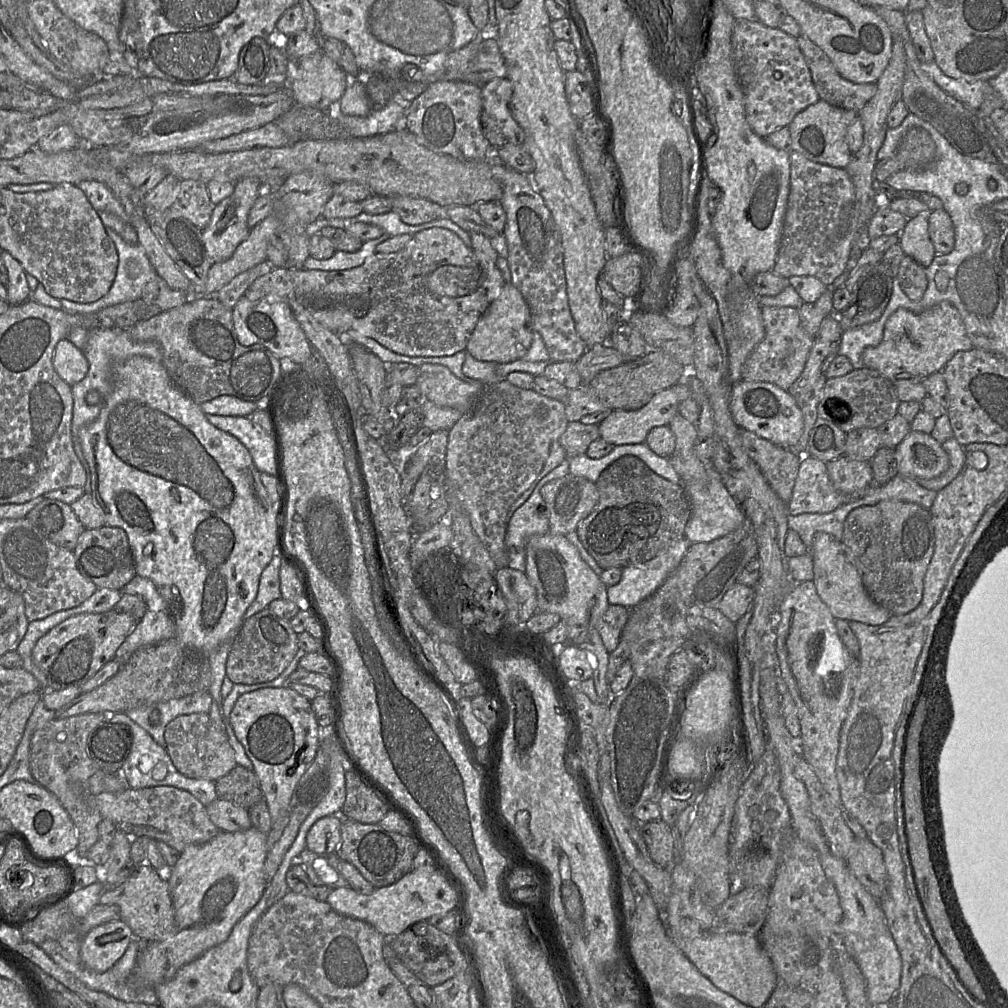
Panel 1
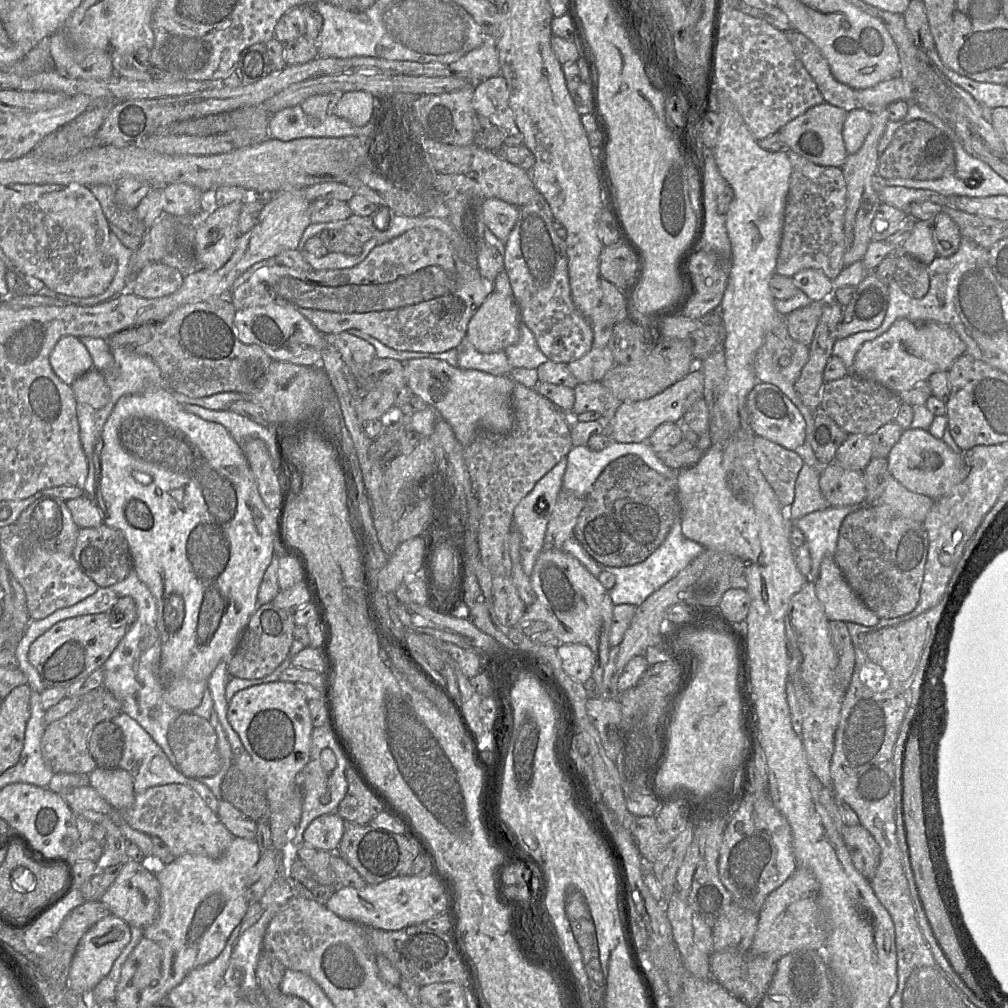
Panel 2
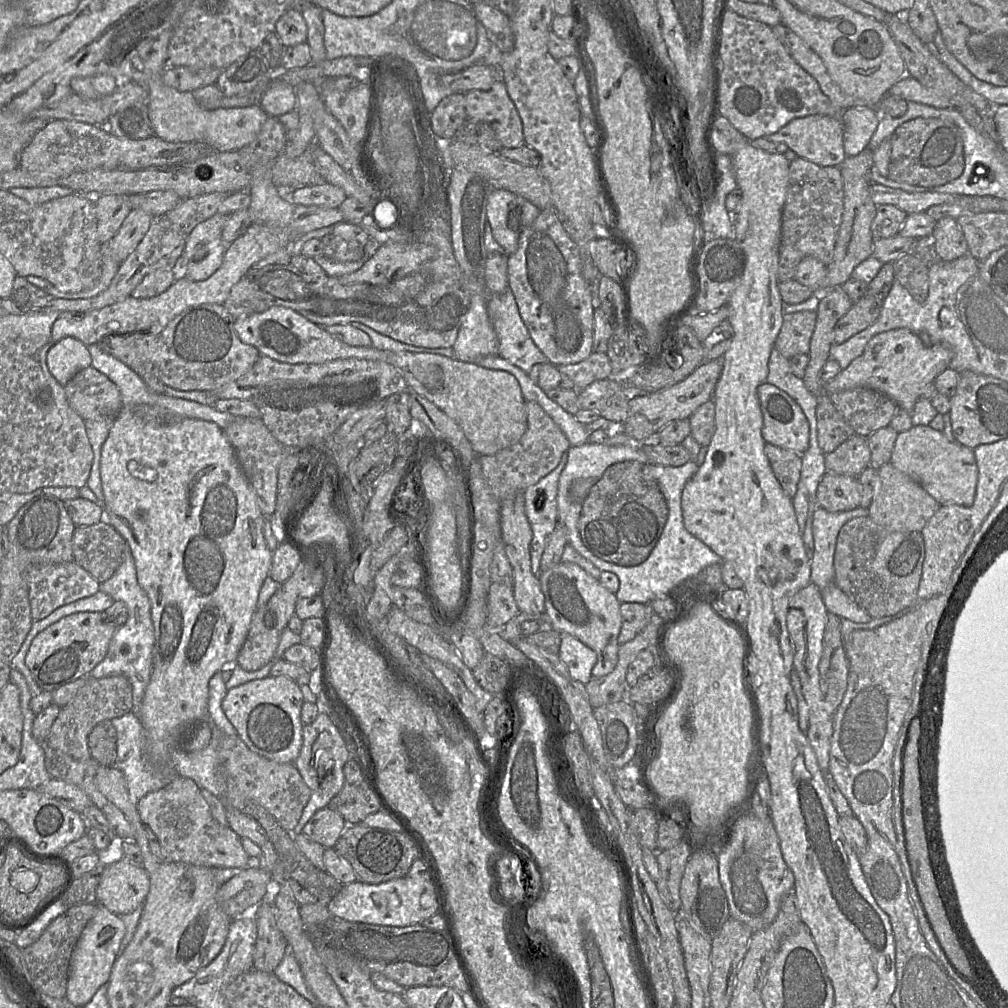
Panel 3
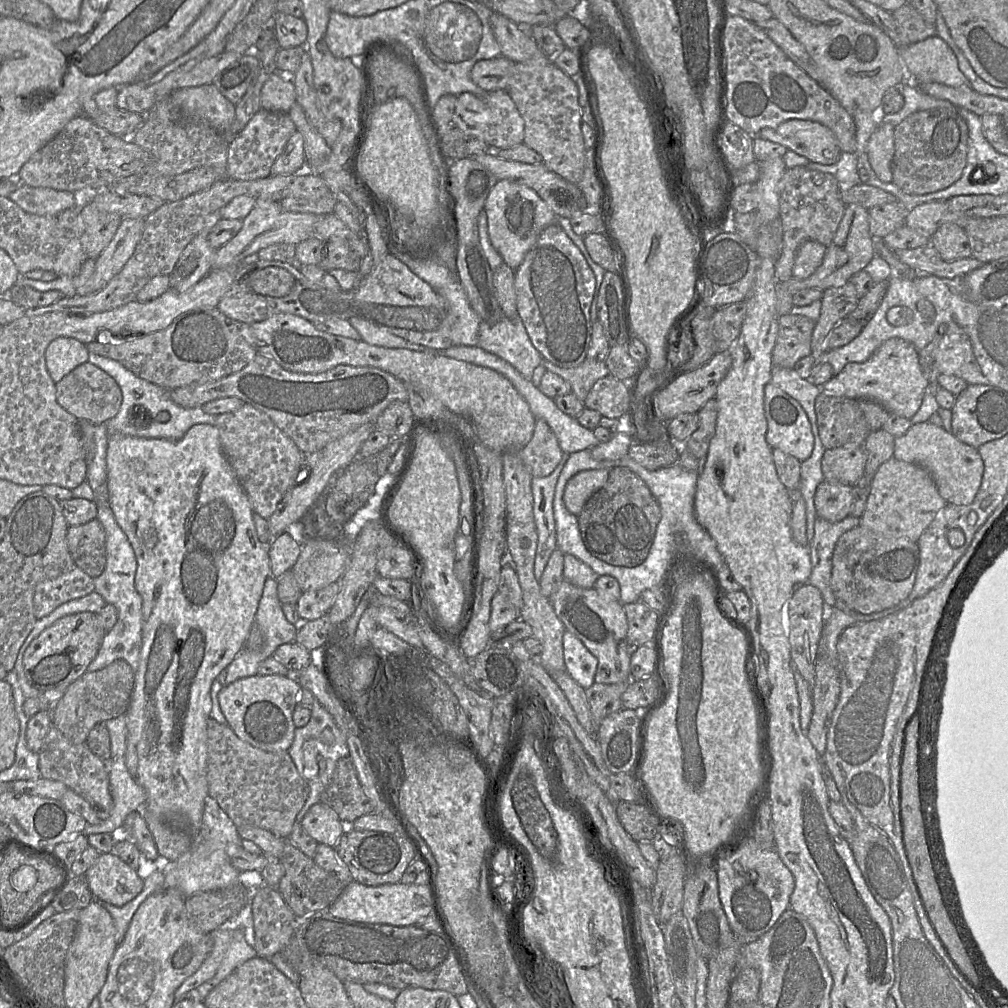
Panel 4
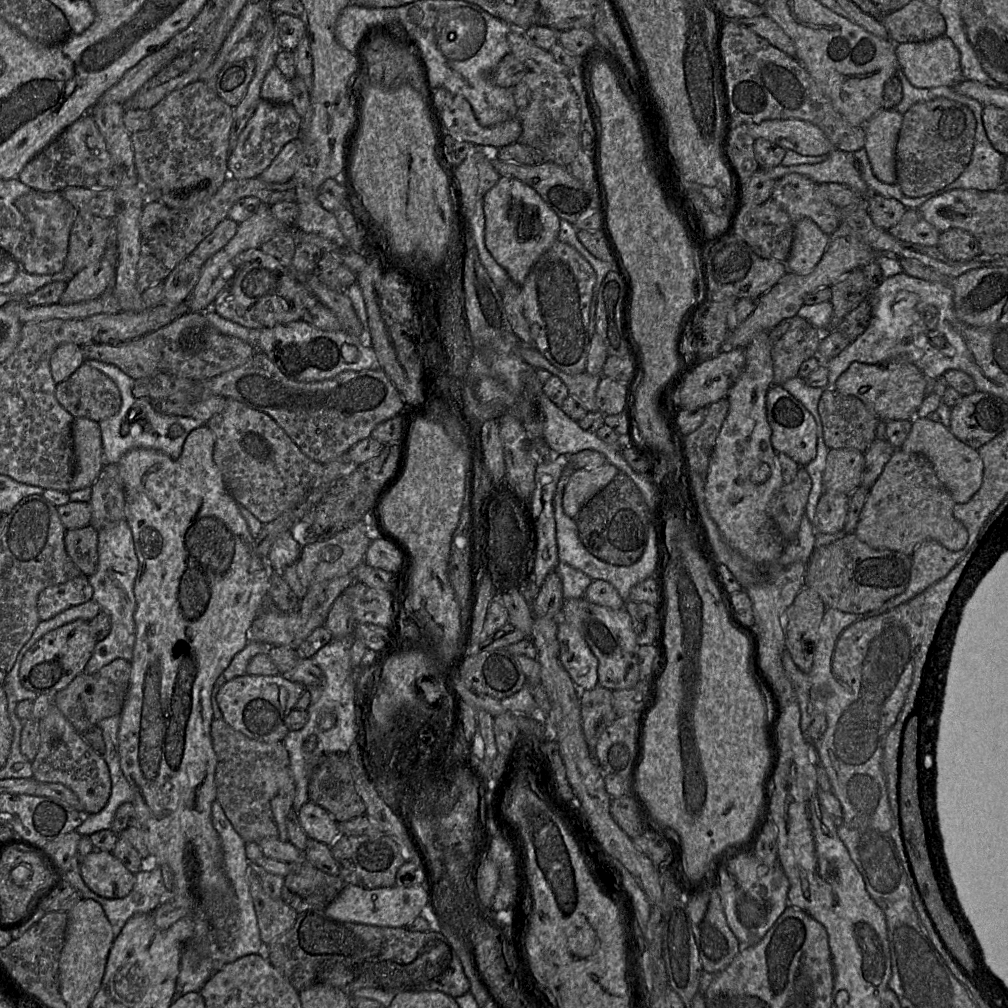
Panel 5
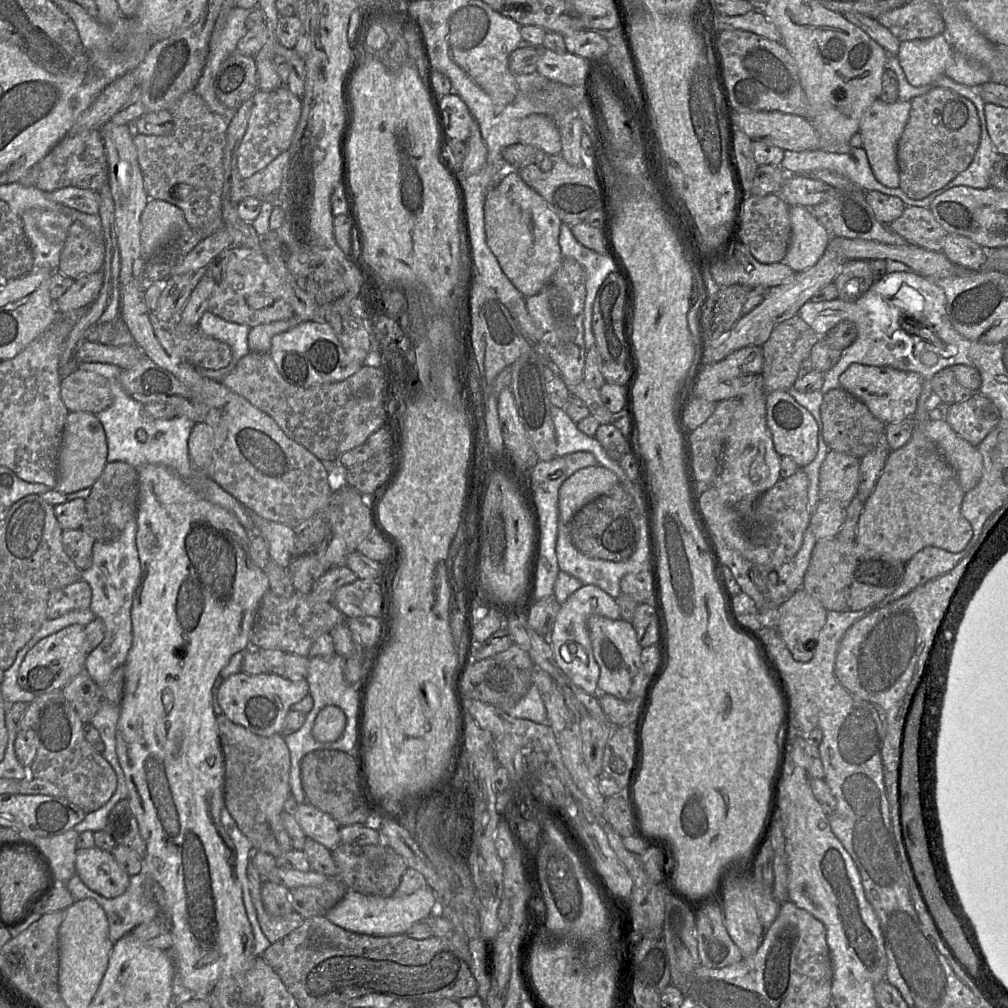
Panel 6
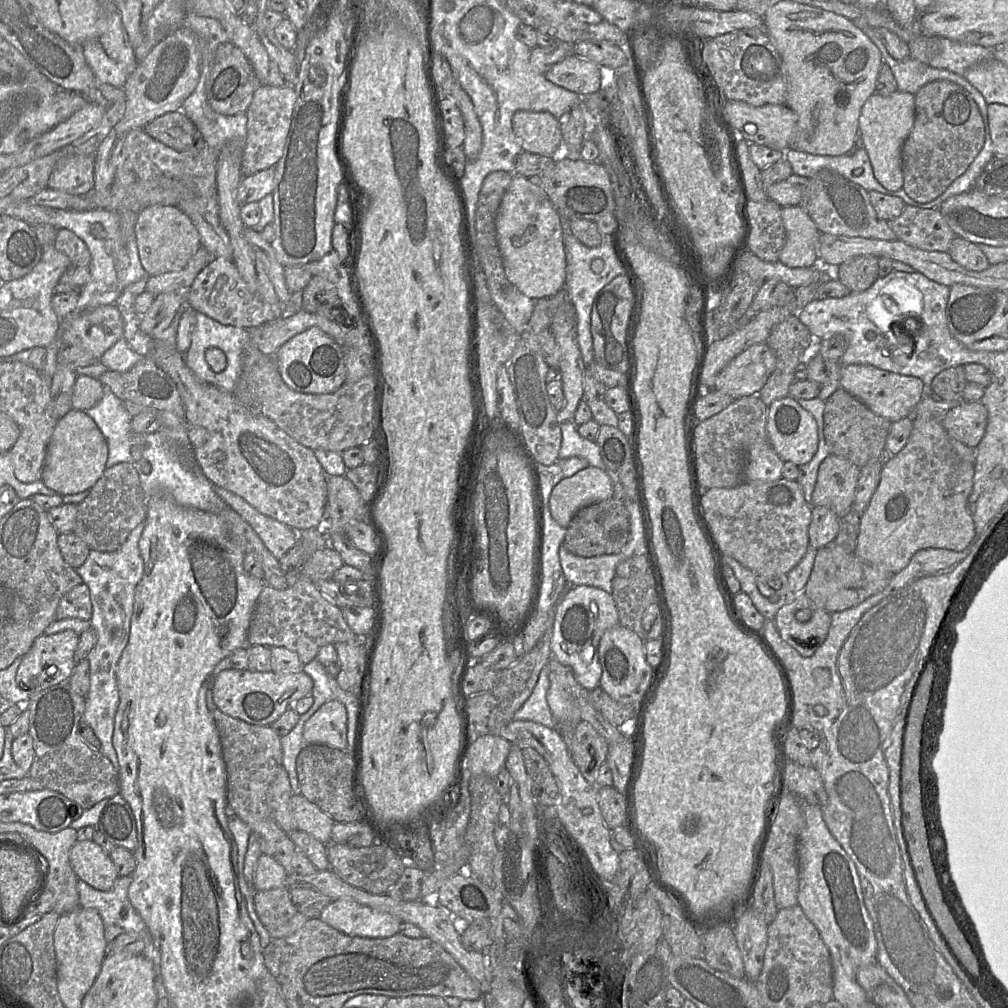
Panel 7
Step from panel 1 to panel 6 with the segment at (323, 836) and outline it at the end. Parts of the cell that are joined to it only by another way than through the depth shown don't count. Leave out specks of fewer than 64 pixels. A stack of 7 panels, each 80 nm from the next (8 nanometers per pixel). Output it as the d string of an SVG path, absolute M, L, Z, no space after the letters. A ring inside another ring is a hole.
M309 802L298 804L296 820L307 838L315 840L329 850L341 843L339 824L328 813Z

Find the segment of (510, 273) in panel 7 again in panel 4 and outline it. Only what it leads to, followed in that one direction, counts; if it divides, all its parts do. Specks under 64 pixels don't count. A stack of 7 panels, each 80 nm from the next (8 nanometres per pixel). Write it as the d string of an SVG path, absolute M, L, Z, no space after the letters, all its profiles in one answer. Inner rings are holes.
M498 180L485 203L488 232L492 245L503 261L514 271L535 245L541 232L556 222L557 216L548 204L530 187L512 180Z

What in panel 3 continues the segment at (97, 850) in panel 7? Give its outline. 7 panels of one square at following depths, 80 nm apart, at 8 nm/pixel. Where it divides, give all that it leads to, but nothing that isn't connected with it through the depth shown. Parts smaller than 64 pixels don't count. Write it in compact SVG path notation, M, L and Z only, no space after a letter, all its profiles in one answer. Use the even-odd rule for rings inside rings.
M123 858L104 868L96 889L96 900L112 913L123 915L143 905L149 890L148 872Z

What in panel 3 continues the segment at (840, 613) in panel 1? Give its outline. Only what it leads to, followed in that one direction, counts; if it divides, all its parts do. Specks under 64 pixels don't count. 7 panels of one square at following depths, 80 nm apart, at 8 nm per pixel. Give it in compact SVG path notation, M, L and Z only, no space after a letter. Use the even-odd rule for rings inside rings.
M835 582L821 590L821 596L829 613L856 623L867 623L873 618L855 601L846 595Z

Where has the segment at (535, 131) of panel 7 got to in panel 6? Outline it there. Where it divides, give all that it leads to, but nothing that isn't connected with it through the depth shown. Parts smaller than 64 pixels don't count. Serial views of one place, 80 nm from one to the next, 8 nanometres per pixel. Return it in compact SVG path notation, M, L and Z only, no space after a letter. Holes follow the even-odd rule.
M530 114L518 125L519 142L542 150L546 155L561 154L560 132L555 121L546 115Z

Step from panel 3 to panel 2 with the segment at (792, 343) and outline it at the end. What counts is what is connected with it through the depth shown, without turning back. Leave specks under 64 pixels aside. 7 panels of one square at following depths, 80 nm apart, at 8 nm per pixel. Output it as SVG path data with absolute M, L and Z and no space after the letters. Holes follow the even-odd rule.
M823 301L812 302L786 315L788 333L795 341L810 347L823 304Z

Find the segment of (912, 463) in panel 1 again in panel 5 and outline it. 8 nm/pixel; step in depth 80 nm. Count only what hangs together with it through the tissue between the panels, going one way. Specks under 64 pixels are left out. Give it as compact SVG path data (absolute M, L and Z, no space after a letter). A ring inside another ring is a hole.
M928 417L913 418L911 431L897 450L918 453L927 458L956 503L968 502L981 487L984 465L978 451L957 439L942 423L934 422Z

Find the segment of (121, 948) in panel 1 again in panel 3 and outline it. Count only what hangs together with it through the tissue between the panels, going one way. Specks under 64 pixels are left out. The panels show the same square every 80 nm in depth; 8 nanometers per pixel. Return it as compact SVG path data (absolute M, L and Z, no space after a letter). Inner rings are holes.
M97 903L96 913L83 929L69 962L66 998L72 1004L85 1006L99 987L109 981L112 966L118 957L118 950L125 933L126 928L120 916Z

